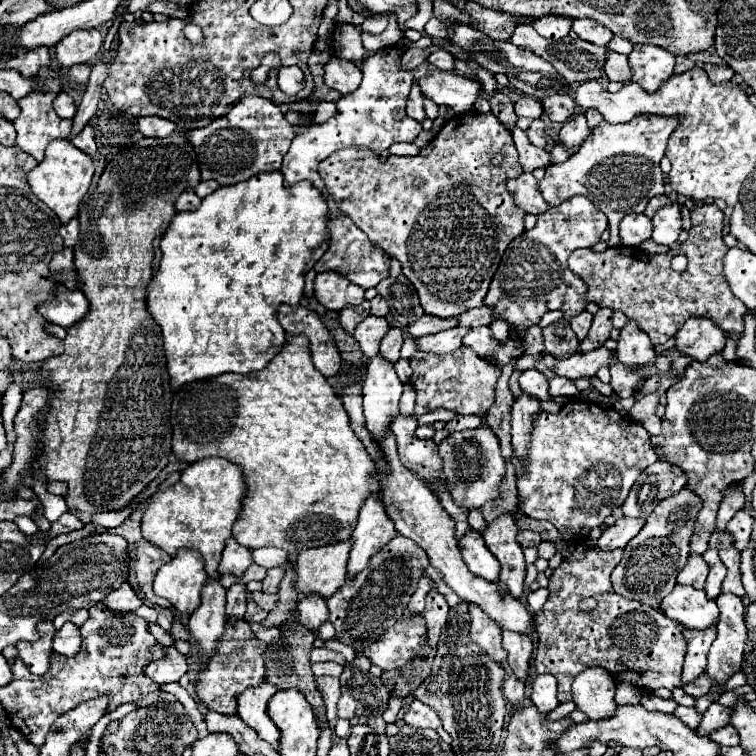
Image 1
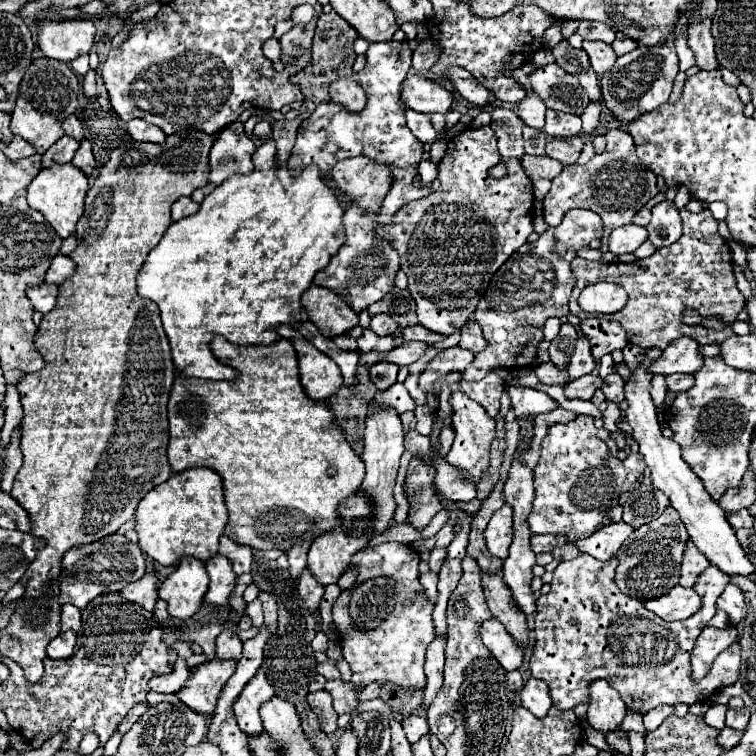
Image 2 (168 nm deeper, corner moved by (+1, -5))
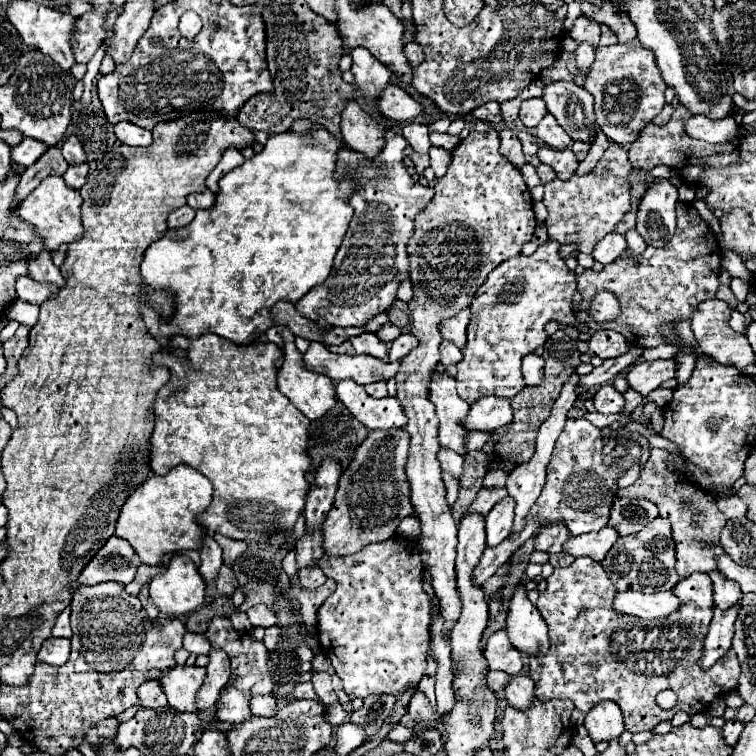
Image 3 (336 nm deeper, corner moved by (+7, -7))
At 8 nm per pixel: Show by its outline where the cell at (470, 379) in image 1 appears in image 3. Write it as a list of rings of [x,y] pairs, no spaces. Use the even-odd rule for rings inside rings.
[[[442,340],[440,344],[440,364],[458,364],[458,360],[462,360],[462,352],[460,348],[450,342],[450,340]]]

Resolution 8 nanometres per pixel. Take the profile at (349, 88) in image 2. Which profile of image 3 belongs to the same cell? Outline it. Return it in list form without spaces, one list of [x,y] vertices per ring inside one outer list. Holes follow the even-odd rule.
[[[354,100],[344,108],[340,128],[348,148],[354,148],[356,152],[364,154],[368,160],[374,160],[386,144],[382,130],[384,126],[372,120],[368,112],[362,112],[362,108]]]

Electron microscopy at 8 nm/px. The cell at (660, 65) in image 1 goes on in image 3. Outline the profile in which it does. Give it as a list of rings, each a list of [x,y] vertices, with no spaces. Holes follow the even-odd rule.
[[[638,40],[600,46],[584,88],[594,96],[596,120],[600,130],[620,146],[632,144],[642,128],[652,122],[652,118],[664,108],[666,82],[662,80],[662,76],[658,76],[654,54],[646,52],[646,48],[638,44]]]

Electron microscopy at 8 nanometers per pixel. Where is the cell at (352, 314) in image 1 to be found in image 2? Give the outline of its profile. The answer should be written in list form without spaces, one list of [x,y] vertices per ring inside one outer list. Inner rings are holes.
[[[354,326],[352,330],[348,330],[346,334],[340,334],[340,336],[334,336],[334,344],[340,348],[340,350],[356,350],[356,338],[364,332],[362,326]]]

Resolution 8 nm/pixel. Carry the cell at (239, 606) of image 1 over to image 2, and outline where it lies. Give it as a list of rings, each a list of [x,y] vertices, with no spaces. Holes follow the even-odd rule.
[[[224,628],[216,638],[216,658],[240,658],[242,656],[242,640],[238,638],[236,630]]]

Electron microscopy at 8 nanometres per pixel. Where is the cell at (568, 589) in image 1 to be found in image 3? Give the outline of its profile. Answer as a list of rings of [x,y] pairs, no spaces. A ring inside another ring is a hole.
[[[576,558],[572,566],[554,568],[552,576],[546,582],[548,588],[538,598],[538,610],[548,624],[550,650],[546,656],[538,654],[536,658],[530,658],[530,678],[536,684],[534,694],[538,700],[548,702],[554,698],[568,698],[582,712],[592,710],[602,700],[612,700],[624,714],[626,730],[634,734],[652,730],[662,720],[672,720],[676,710],[684,710],[690,716],[706,712],[708,704],[712,704],[718,694],[726,694],[738,686],[740,664],[734,650],[726,652],[726,656],[722,656],[722,660],[718,660],[718,664],[714,664],[712,668],[702,668],[698,664],[698,660],[702,658],[702,646],[714,608],[712,580],[708,578],[708,574],[692,574],[672,588],[672,594],[680,600],[680,608],[668,616],[670,624],[666,624],[666,616],[658,620],[634,620],[634,616],[618,616],[618,612],[612,610],[616,586],[608,580],[602,564],[590,558]],[[660,690],[674,690],[678,694],[678,706],[674,710],[666,712],[656,706],[654,696]]]

